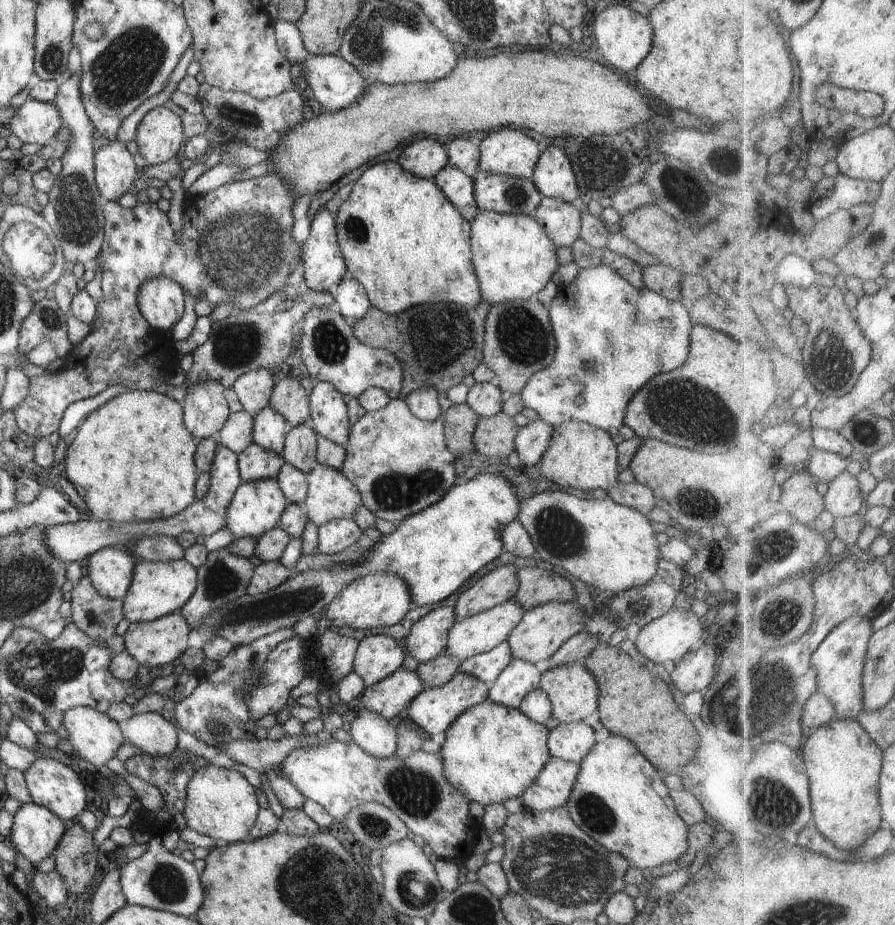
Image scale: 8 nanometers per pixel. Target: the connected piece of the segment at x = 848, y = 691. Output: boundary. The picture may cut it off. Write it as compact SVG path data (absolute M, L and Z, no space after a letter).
M852 616L840 624L815 652L813 660L820 672L820 692L824 692L834 704L838 717L846 720L859 720L865 711L866 692L864 692L864 676L866 676L868 651L875 635L872 620L866 616Z

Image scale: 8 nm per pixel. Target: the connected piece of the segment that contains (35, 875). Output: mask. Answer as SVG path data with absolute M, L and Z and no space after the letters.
M56 869L47 873L35 870L30 875L30 879L44 907L58 908L66 902L69 893L62 876L56 872Z

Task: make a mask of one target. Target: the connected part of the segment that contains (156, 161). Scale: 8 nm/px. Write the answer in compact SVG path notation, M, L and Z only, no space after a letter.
M163 105L151 109L135 132L138 152L148 165L159 165L181 155L187 142L181 116Z

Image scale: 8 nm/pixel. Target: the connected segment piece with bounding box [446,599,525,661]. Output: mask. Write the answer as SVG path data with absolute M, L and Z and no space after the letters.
M514 599L507 600L499 605L493 606L484 612L476 613L456 624L448 631L447 650L460 660L466 660L470 656L492 650L496 645L507 640L508 635L516 625L522 620L525 611Z

